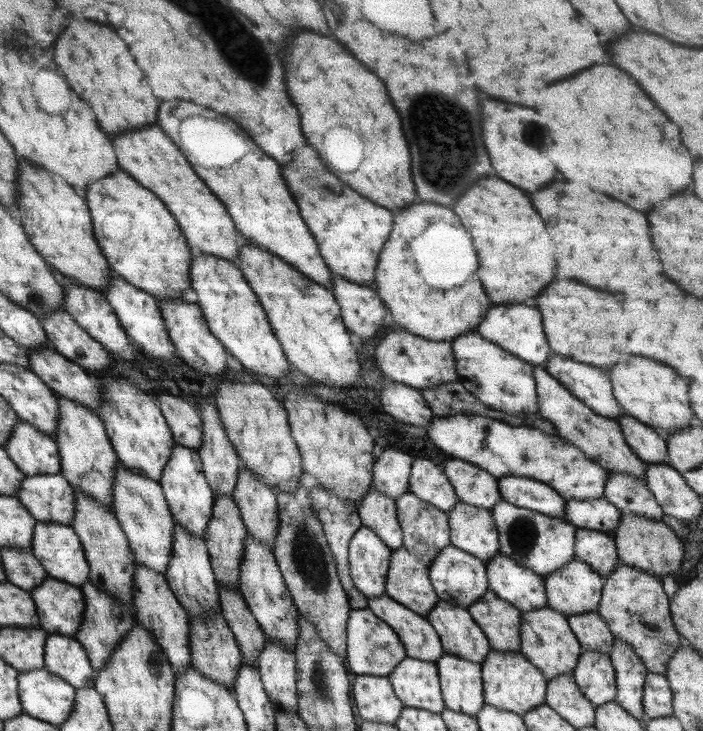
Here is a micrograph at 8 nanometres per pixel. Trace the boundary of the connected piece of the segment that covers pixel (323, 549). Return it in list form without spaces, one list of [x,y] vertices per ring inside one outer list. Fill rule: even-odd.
[[[299,484],[293,493],[275,493],[277,502],[277,534],[273,540],[272,554],[282,574],[287,590],[292,596],[296,611],[313,625],[318,638],[339,658],[346,658],[346,625],[352,609],[340,585],[336,566],[321,525],[311,509],[309,492]]]

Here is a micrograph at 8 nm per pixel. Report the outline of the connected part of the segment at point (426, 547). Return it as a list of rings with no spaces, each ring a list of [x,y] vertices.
[[[407,492],[395,500],[396,520],[402,530],[402,546],[406,552],[414,555],[417,561],[428,567],[437,553],[450,546],[450,529],[448,526],[448,514],[417,499],[413,494]]]

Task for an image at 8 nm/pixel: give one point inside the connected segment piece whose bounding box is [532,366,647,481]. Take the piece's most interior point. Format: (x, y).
(600, 439)

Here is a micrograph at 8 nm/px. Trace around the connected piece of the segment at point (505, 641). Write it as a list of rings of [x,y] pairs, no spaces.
[[[487,590],[466,611],[485,635],[492,650],[520,650],[520,612],[514,606]]]

